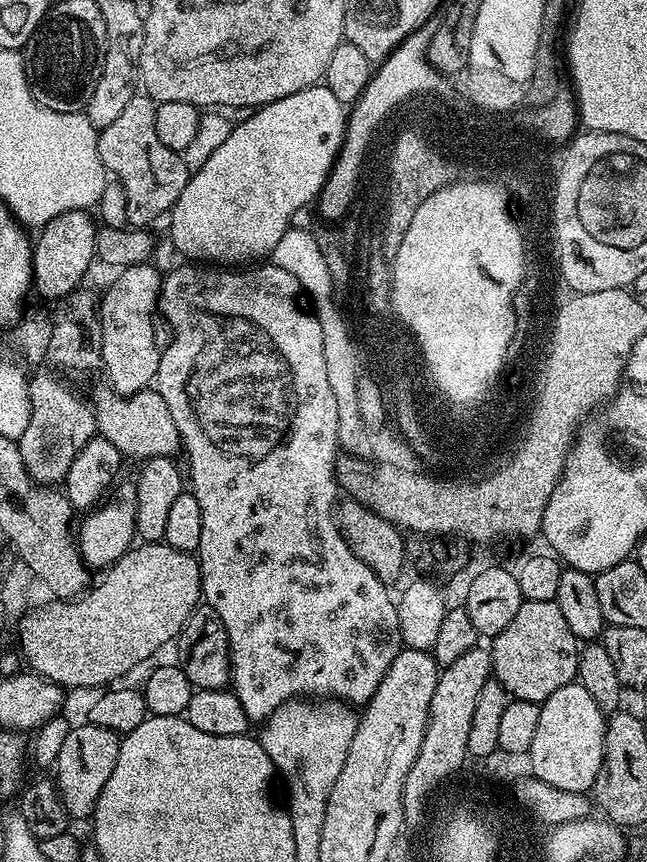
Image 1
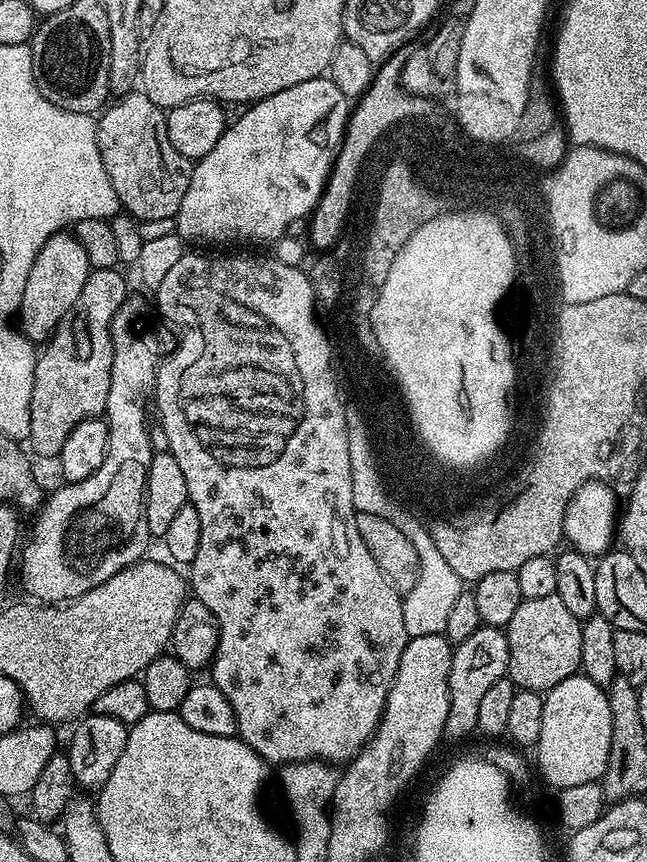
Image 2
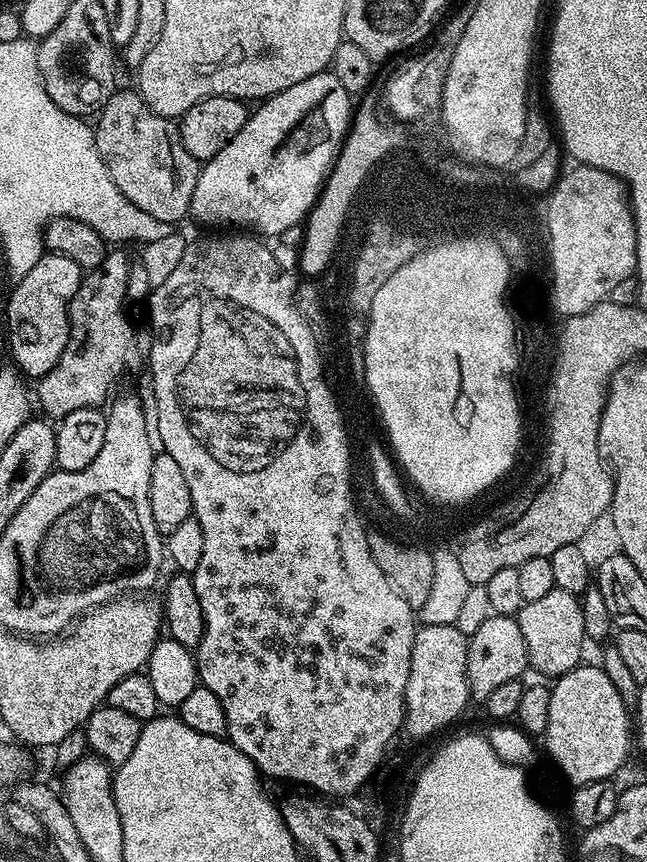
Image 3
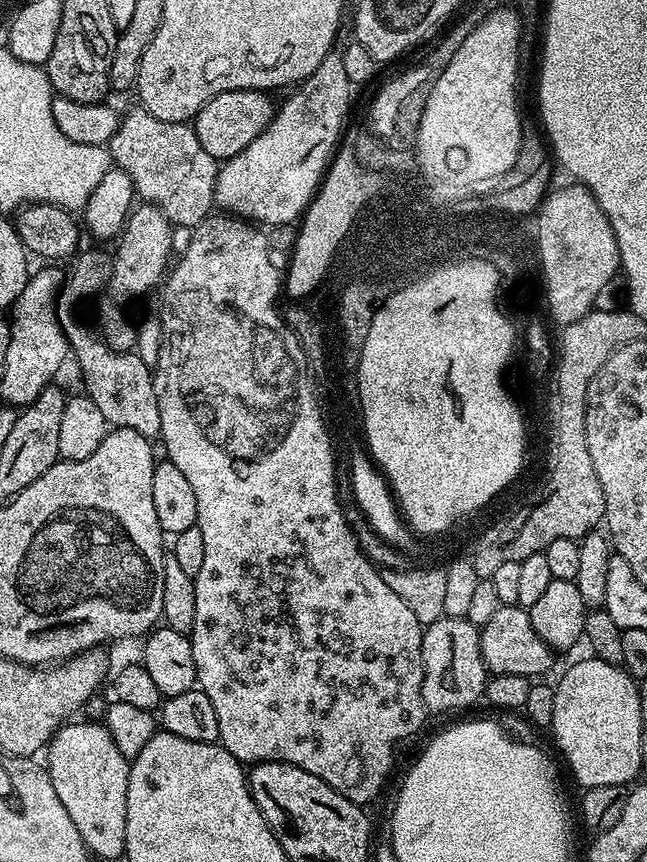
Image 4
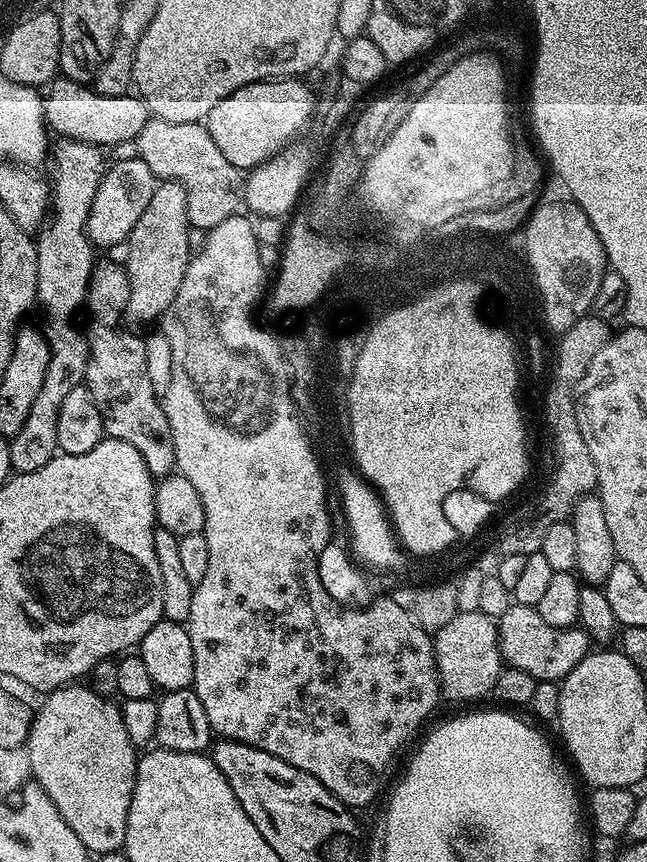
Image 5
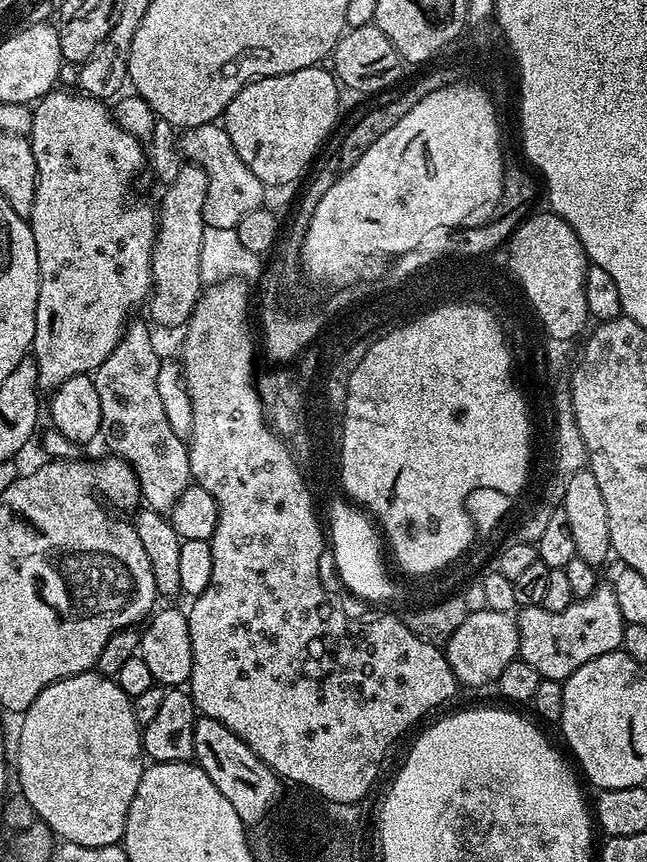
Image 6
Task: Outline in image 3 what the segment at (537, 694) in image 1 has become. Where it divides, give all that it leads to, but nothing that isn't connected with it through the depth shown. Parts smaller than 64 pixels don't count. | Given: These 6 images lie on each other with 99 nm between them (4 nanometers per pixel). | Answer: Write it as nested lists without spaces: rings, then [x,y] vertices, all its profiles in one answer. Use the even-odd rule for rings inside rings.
[[[552,588],[550,594],[537,598],[535,602],[523,604],[515,615],[518,630],[526,642],[528,662],[531,671],[541,672],[544,676],[559,678],[581,663],[586,637],[583,628],[581,601],[566,590]]]

